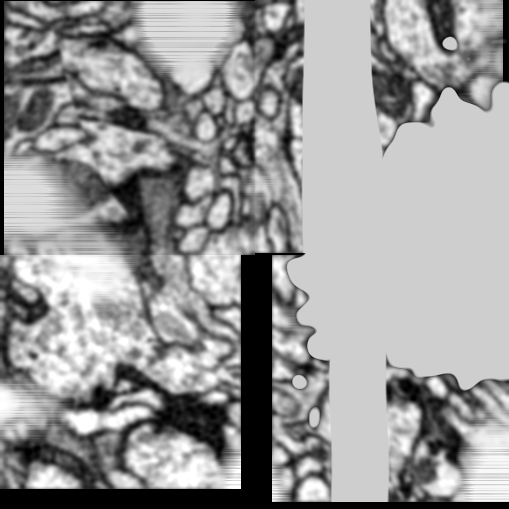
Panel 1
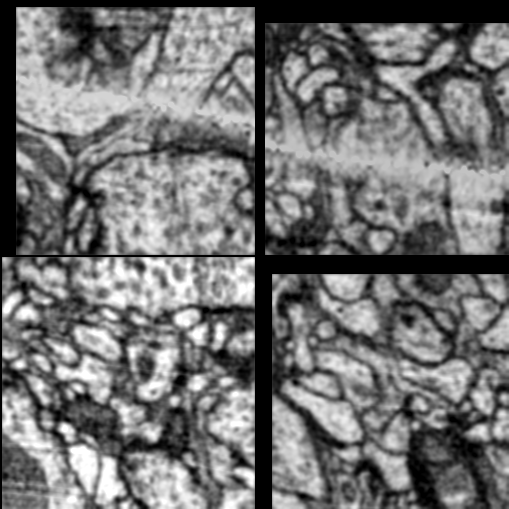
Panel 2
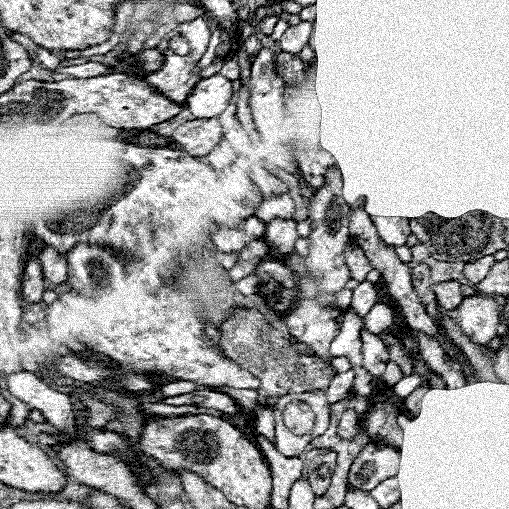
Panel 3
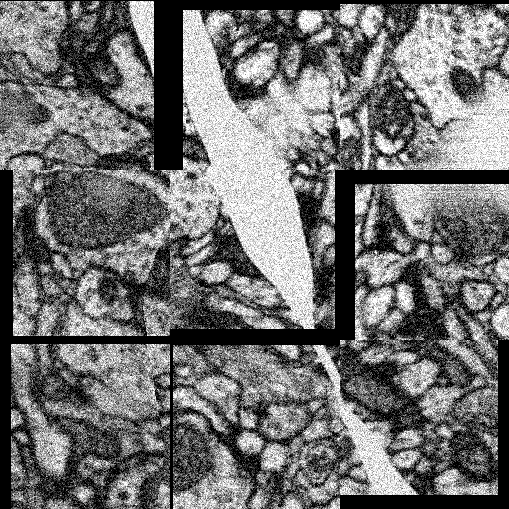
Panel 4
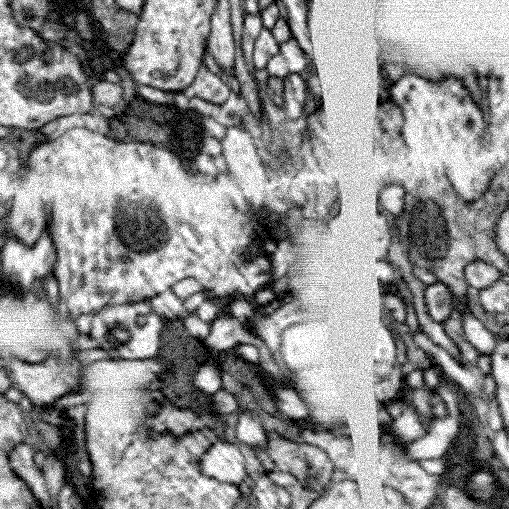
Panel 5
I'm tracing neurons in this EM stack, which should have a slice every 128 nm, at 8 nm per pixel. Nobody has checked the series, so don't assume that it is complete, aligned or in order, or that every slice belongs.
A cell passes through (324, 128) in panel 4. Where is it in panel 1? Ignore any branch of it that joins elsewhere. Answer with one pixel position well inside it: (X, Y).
(246, 111)

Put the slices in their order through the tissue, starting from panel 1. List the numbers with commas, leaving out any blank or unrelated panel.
1, 3, 4, 5, 2

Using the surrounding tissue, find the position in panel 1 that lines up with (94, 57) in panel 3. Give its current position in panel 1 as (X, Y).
(77, 16)

